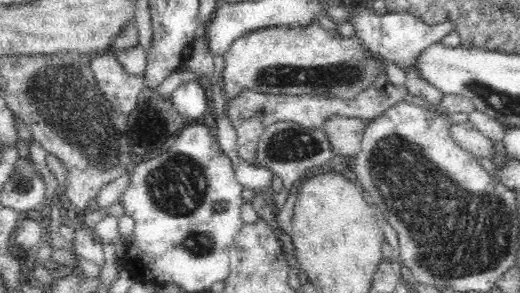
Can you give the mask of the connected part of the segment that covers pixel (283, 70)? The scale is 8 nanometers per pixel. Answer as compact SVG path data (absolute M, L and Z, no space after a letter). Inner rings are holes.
M318 24L308 28L262 28L251 30L237 36L221 54L224 58L222 72L218 75L221 92L226 102L232 102L244 90L262 92L264 94L302 94L330 93L348 98L363 89L375 75L375 70L382 67L379 61L364 55L364 46L358 38L337 37Z

